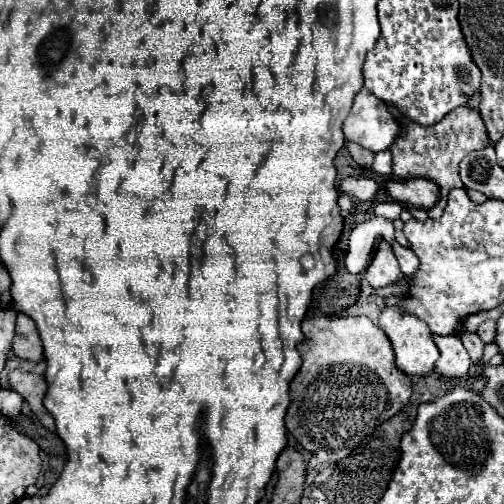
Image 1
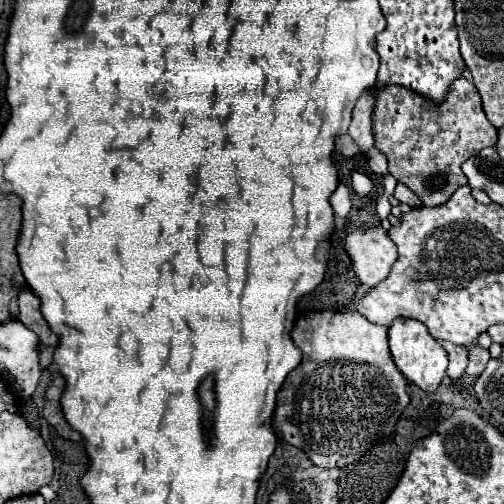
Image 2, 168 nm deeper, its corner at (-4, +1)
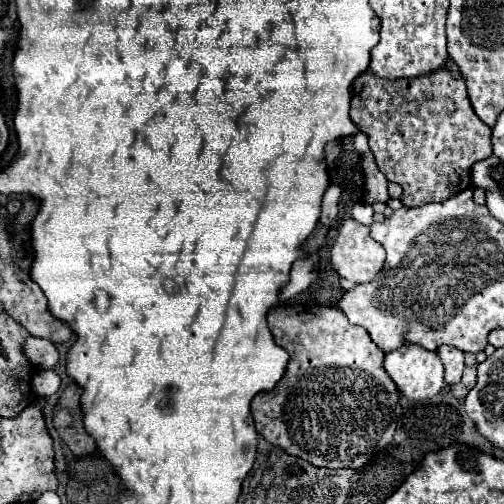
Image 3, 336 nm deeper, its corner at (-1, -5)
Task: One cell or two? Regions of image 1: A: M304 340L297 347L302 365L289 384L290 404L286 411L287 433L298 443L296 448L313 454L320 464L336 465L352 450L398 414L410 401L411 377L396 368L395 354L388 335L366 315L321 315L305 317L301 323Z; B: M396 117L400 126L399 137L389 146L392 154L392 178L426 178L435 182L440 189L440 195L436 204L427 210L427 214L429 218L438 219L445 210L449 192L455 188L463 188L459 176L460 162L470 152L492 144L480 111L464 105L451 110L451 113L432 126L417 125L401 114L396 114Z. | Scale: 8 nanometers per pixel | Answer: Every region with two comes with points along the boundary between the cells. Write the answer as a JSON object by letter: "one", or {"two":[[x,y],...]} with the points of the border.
{"A":"one","B":"one"}

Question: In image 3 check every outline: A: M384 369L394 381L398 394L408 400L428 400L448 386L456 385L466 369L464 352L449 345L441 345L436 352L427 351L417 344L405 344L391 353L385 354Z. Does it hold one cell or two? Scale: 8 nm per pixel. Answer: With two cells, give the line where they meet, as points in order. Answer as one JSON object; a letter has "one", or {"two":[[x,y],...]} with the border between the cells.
{"A":{"two":[[436,352],[444,367],[443,378],[446,386]]}}

